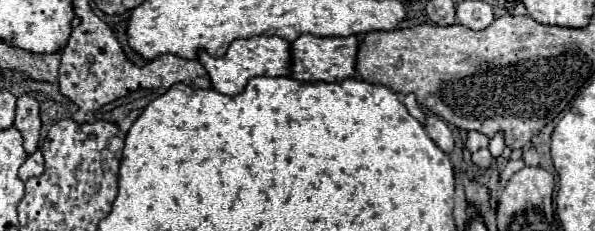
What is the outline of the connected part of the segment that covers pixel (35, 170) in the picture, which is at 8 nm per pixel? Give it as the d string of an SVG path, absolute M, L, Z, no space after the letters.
M37 150L35 154L27 156L25 164L19 168L19 178L25 182L25 180L29 180L33 176L41 176L41 174L43 174L43 154L41 154L41 150Z

